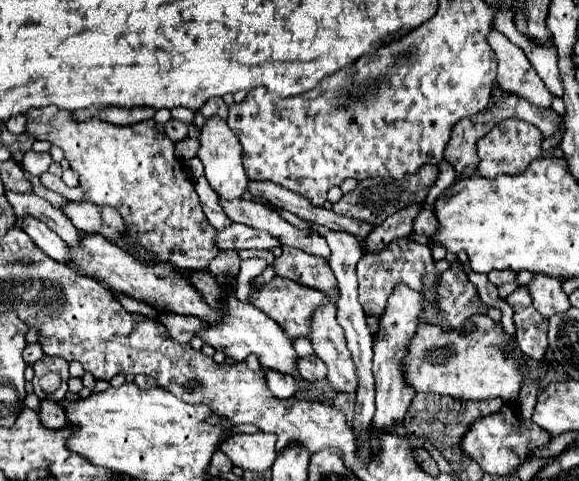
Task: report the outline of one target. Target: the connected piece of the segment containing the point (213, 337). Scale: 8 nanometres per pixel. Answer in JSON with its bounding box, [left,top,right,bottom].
[200,296,312,390]

